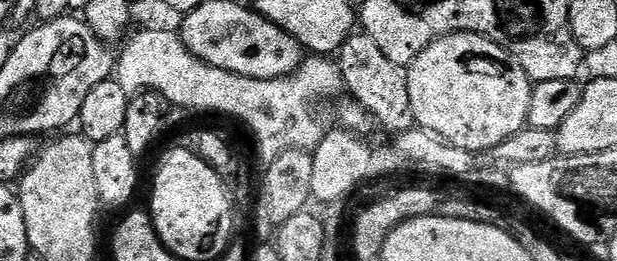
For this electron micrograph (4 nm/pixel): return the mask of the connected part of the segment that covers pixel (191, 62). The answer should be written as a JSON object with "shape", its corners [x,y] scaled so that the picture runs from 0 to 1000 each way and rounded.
{"shape":[[[284,115],[227,119],[214,153],[211,149],[193,184],[194,211],[191,195],[191,222],[185,241],[185,299],[198,326],[198,341],[211,356],[254,349],[263,356],[263,372],[269,372],[269,387],[280,410],[298,406],[313,433],[358,425],[363,441],[378,441],[379,452],[391,456],[408,498],[408,517],[415,529],[415,563],[421,575],[423,613],[429,628],[444,617],[444,602],[451,602],[451,586],[464,571],[478,563],[491,579],[511,571],[528,513],[528,487],[519,475],[519,456],[512,444],[512,406],[524,379],[543,383],[558,349],[558,303],[551,291],[549,238],[524,211],[494,222],[478,272],[449,303],[407,303],[397,287],[381,287],[344,257],[314,218],[314,203],[301,188],[301,172]]]}

